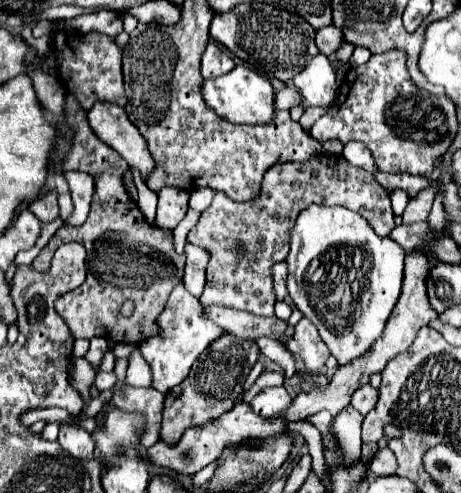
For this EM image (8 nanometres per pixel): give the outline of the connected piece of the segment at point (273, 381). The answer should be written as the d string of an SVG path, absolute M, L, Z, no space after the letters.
M263 372L257 380L255 380L255 384L245 392L245 396L243 396L243 402L249 402L253 396L257 396L263 388L267 388L267 386L281 386L283 384L283 374L281 372Z

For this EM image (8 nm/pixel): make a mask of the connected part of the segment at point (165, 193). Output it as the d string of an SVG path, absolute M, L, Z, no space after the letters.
M165 186L159 190L157 202L157 224L159 228L173 230L185 216L189 204L189 192Z

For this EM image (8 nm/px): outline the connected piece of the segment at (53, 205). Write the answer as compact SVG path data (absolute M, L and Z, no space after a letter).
M49 190L47 194L35 198L29 202L29 210L39 218L39 222L47 224L59 216L59 206L57 206L57 190Z

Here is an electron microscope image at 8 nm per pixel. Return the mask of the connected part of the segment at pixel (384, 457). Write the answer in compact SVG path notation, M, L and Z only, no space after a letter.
M383 446L383 448L379 448L377 450L377 454L375 454L375 458L373 458L373 462L371 462L371 472L375 474L375 476L389 476L389 474L395 474L395 456L393 456L393 452L391 452L391 448L389 446Z

